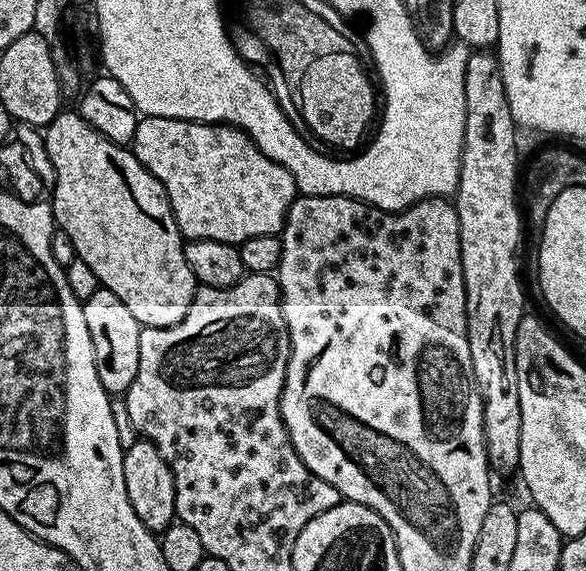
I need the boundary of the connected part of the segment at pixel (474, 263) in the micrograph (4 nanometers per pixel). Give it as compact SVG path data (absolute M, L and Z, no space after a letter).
M480 50L471 53L466 59L466 83L464 84L466 97L466 127L464 128L464 148L462 149L462 163L460 164L460 180L456 191L456 205L458 207L458 223L460 224L460 252L462 253L462 271L466 285L466 323L468 324L468 348L472 352L472 372L476 380L476 388L480 392L482 401L482 427L486 441L486 460L491 471L502 474L515 473L520 460L520 388L516 380L516 328L524 316L522 310L522 278L518 275L518 249L522 246L522 226L524 230L524 214L518 211L518 138L514 135L516 123L506 95L506 85L502 79L502 69L498 63L497 53L490 50Z

